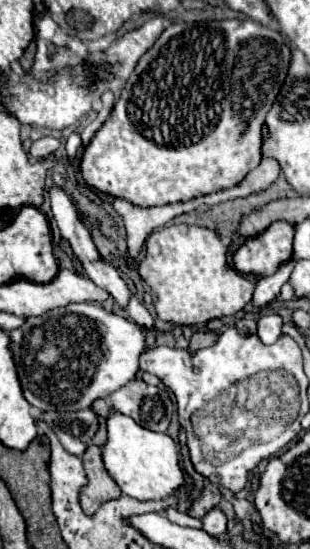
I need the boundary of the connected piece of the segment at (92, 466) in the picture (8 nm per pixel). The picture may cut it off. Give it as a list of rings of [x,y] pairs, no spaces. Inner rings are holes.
[[[89,445],[89,449],[83,455],[83,463],[85,463],[87,477],[89,477],[89,485],[83,487],[83,491],[81,491],[81,507],[91,517],[91,515],[95,515],[99,505],[103,505],[111,499],[119,499],[123,493],[115,485],[115,481],[107,473],[107,469],[103,469],[101,447]]]

